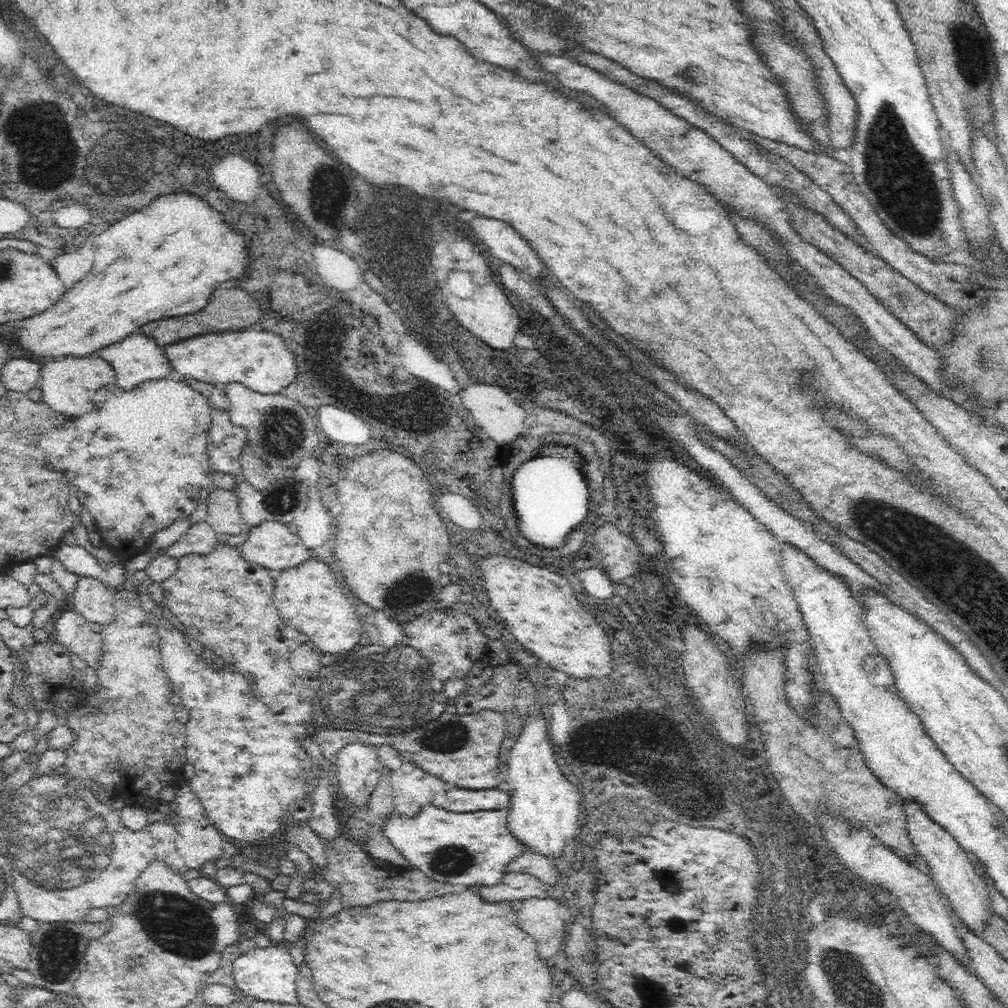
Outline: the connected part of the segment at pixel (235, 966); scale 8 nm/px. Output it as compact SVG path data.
M271 944L266 948L256 947L232 959L232 977L245 999L263 1000L275 1003L296 1004L297 966L292 961L288 944Z

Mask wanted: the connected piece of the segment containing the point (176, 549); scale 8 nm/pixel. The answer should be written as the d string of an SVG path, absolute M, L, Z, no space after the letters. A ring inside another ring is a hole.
M201 521L192 524L175 543L164 549L171 557L182 557L190 553L205 555L217 543L214 529L206 521Z

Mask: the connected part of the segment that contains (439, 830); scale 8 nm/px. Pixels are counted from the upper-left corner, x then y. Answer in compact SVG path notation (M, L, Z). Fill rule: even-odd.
M425 804L416 817L400 817L400 814L391 814L391 816L384 821L384 830L382 831L384 831L386 838L390 840L393 848L396 848L396 851L400 852L408 859L408 861L410 861L411 868L418 868L418 870L438 882L446 884L464 884L467 887L494 886L495 884L498 884L500 879L506 874L507 864L510 864L515 857L521 856L522 852L525 851L524 845L510 833L510 829L507 827L508 816L508 808L498 810L498 812L449 812L448 810L445 810L444 807L437 808L436 806Z

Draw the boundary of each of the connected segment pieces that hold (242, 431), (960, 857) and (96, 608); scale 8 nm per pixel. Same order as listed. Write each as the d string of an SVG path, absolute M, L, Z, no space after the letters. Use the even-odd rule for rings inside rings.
M212 409L208 430L208 461L213 472L223 472L240 478L240 455L246 446L246 429L230 420L228 411Z
M905 802L903 809L909 837L914 843L916 854L928 866L927 874L935 882L936 890L948 898L948 905L952 912L962 919L962 923L975 934L981 935L992 911L984 878L975 864L969 862L968 854L962 850L954 836L930 819L920 803Z
M80 576L68 602L84 620L108 625L114 620L115 606L112 593L113 590L98 579Z

